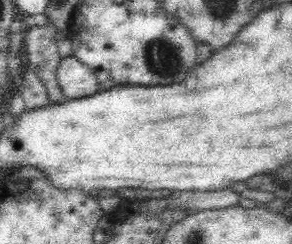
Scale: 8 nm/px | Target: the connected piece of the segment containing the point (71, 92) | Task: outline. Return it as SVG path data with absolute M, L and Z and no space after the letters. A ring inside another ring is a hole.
M64 57L55 73L57 84L67 99L77 99L97 93L97 76L75 57Z

